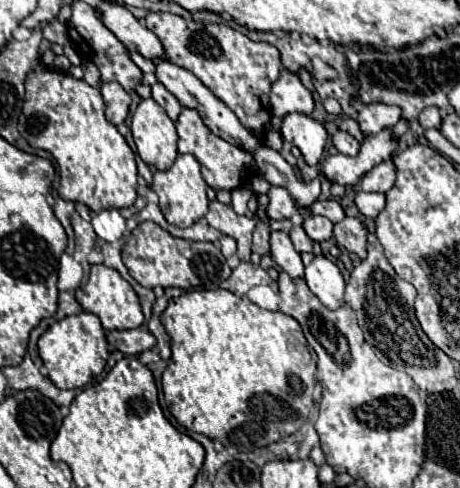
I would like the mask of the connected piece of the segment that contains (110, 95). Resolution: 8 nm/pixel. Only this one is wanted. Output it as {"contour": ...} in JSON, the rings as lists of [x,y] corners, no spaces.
{"contour":[[[105,82],[101,84],[101,94],[105,98],[105,116],[111,124],[119,126],[125,122],[127,114],[129,114],[129,104],[131,104],[131,96],[123,90],[123,86],[119,82]]]}

